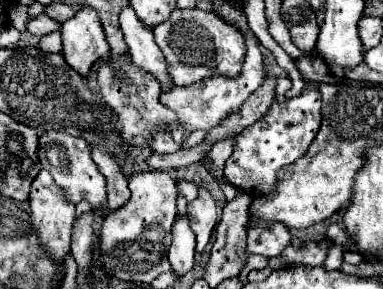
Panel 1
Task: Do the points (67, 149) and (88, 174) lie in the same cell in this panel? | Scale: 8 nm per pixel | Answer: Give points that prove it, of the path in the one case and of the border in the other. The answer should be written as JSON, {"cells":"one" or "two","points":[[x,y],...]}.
{"cells":"one","points":[[77,163]]}

